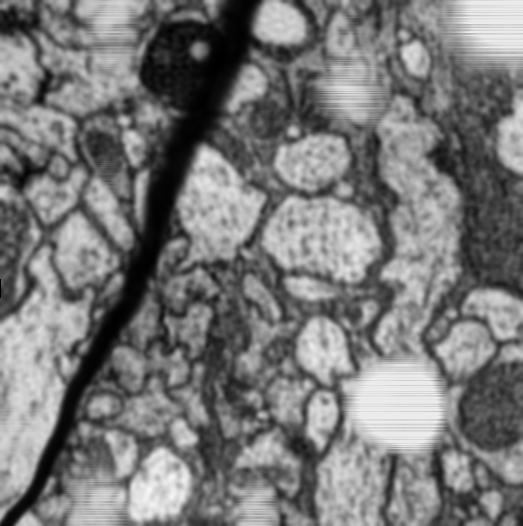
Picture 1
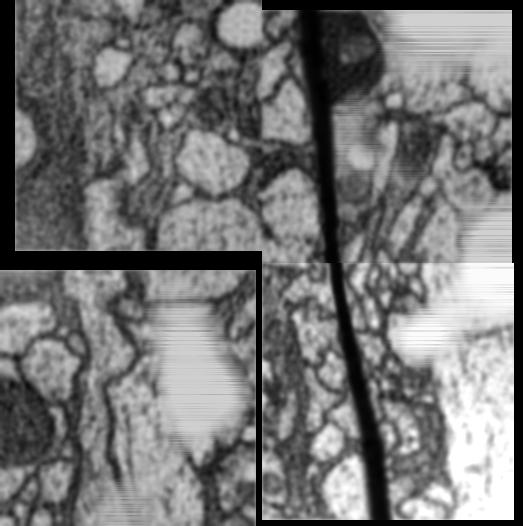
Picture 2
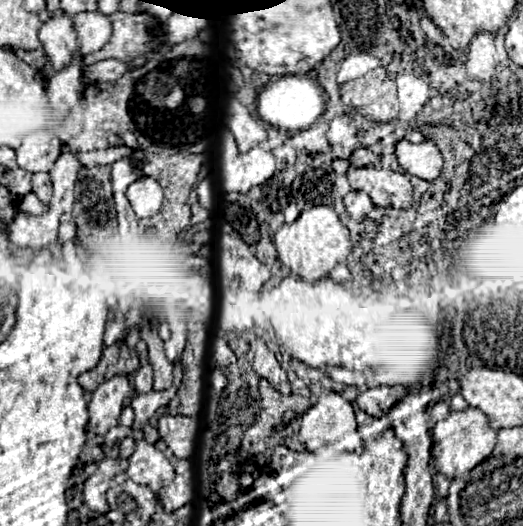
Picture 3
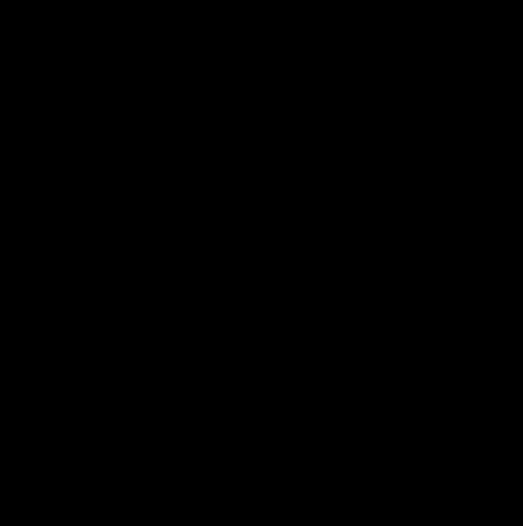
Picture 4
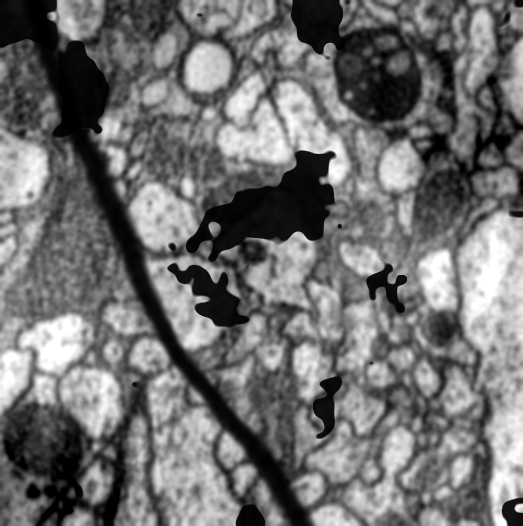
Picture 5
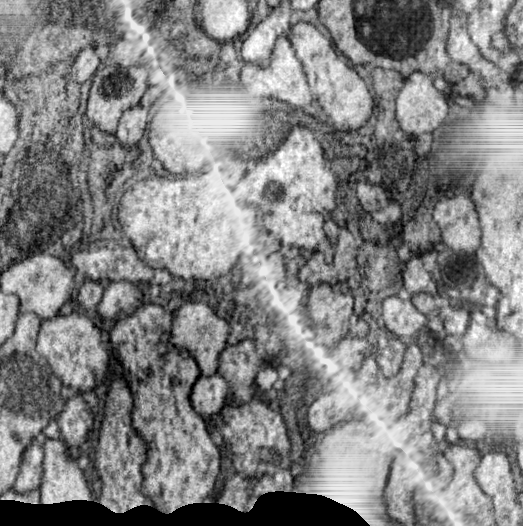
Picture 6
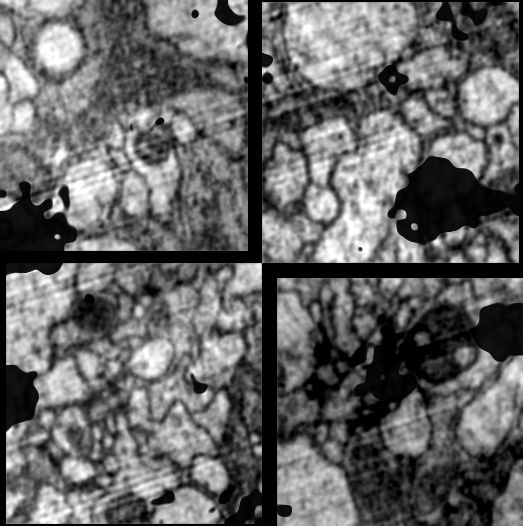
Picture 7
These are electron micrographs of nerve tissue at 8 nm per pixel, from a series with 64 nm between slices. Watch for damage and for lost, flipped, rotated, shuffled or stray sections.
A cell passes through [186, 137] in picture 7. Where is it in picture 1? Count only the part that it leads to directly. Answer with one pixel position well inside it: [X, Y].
[415, 57]

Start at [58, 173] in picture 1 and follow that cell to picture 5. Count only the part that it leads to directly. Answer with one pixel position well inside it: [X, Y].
[489, 157]

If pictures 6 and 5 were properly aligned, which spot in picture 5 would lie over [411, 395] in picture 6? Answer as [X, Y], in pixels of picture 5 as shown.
[385, 455]

